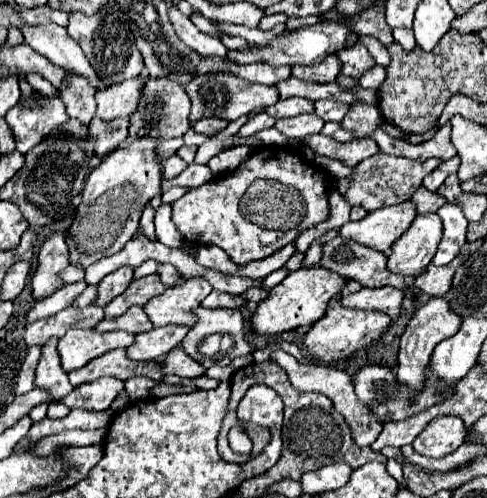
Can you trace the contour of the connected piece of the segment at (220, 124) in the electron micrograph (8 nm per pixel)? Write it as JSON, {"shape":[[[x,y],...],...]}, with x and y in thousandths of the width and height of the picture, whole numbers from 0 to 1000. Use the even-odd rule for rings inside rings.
{"shape":[[[411,239],[411,243],[394,247],[394,259],[423,271],[423,275],[435,275],[448,263],[464,259],[464,251],[468,251],[468,243],[452,243],[452,239]]]}

